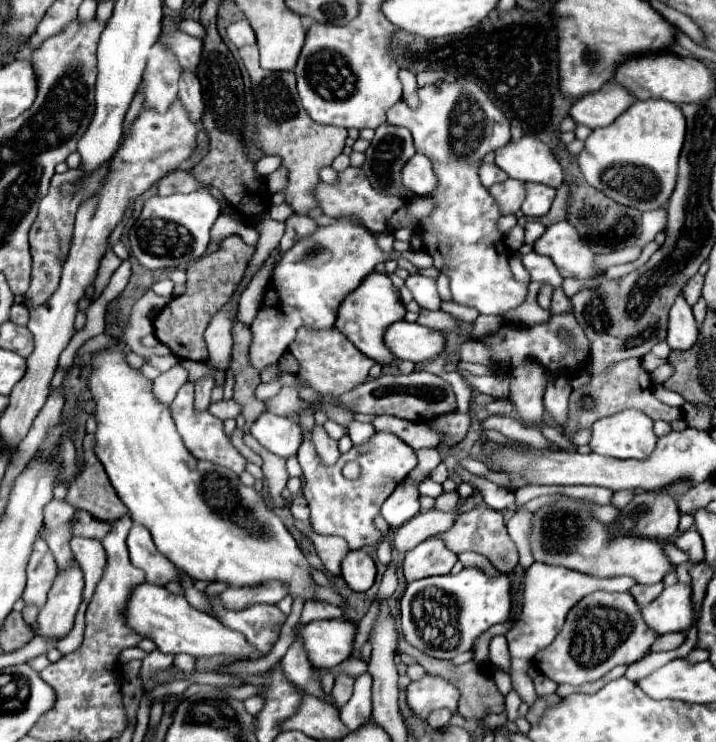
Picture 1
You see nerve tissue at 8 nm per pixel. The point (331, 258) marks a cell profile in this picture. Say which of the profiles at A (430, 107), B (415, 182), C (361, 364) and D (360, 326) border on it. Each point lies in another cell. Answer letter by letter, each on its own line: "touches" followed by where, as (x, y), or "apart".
A: touches (430, 255)
B: apart
C: touches (310, 328)
D: touches (348, 296)

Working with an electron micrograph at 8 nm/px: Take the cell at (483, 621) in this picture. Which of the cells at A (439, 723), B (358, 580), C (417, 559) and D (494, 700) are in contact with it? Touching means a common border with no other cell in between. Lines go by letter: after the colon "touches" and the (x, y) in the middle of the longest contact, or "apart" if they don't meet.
A: apart
B: apart
C: touches (427, 576)
D: touches (422, 651)

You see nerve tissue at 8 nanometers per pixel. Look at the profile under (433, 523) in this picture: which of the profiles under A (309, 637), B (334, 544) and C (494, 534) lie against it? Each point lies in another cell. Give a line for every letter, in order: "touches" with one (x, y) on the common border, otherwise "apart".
A: apart
B: apart
C: touches (451, 526)

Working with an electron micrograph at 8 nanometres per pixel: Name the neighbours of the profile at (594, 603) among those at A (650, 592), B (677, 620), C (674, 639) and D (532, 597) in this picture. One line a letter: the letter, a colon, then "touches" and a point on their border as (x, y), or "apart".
A: touches (634, 599)
B: touches (645, 624)
C: touches (653, 642)
D: touches (569, 612)

